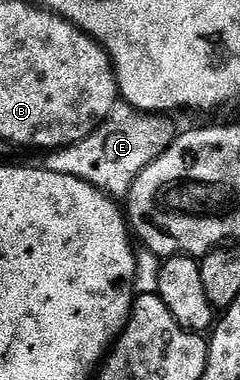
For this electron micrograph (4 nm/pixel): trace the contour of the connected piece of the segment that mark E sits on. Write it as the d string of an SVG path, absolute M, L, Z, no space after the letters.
M118 99L106 121L82 142L37 155L28 159L26 165L46 172L62 173L63 176L78 177L104 194L122 199L127 196L138 173L161 156L176 139L178 128L169 119L165 114L140 111Z

